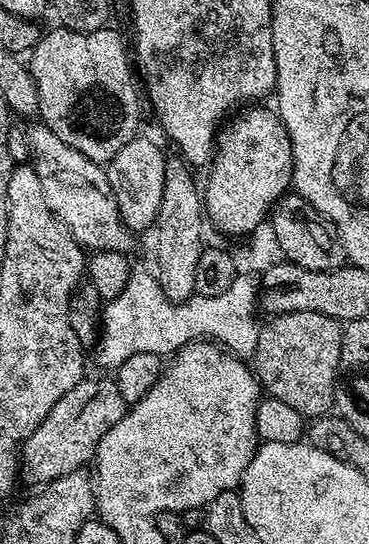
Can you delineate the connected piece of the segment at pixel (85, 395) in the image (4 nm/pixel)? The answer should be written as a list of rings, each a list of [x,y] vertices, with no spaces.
[[[82,379],[64,394],[64,398],[60,398],[60,402],[56,402],[56,406],[52,406],[52,410],[48,410],[48,418],[44,418],[44,422],[40,422],[22,443],[21,475],[35,480],[35,485],[45,486],[64,474],[85,469],[97,453],[100,438],[124,418],[127,407],[124,398],[120,398],[117,379]]]

